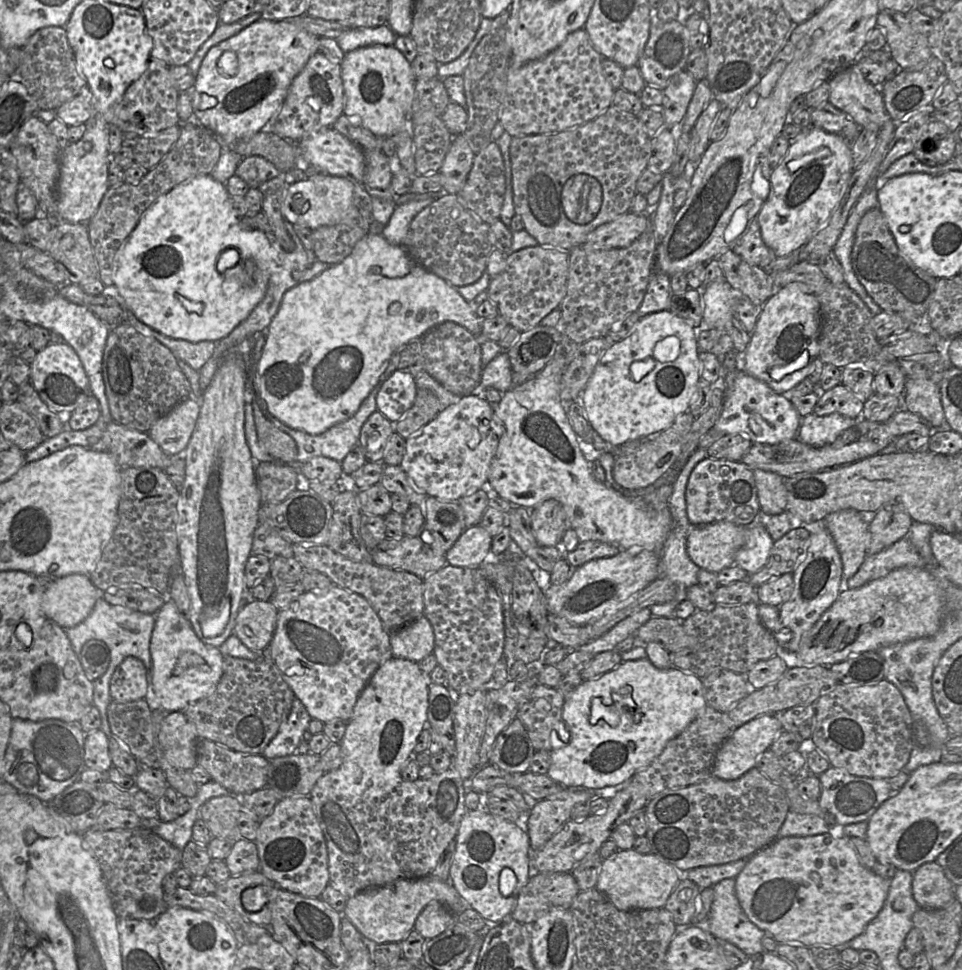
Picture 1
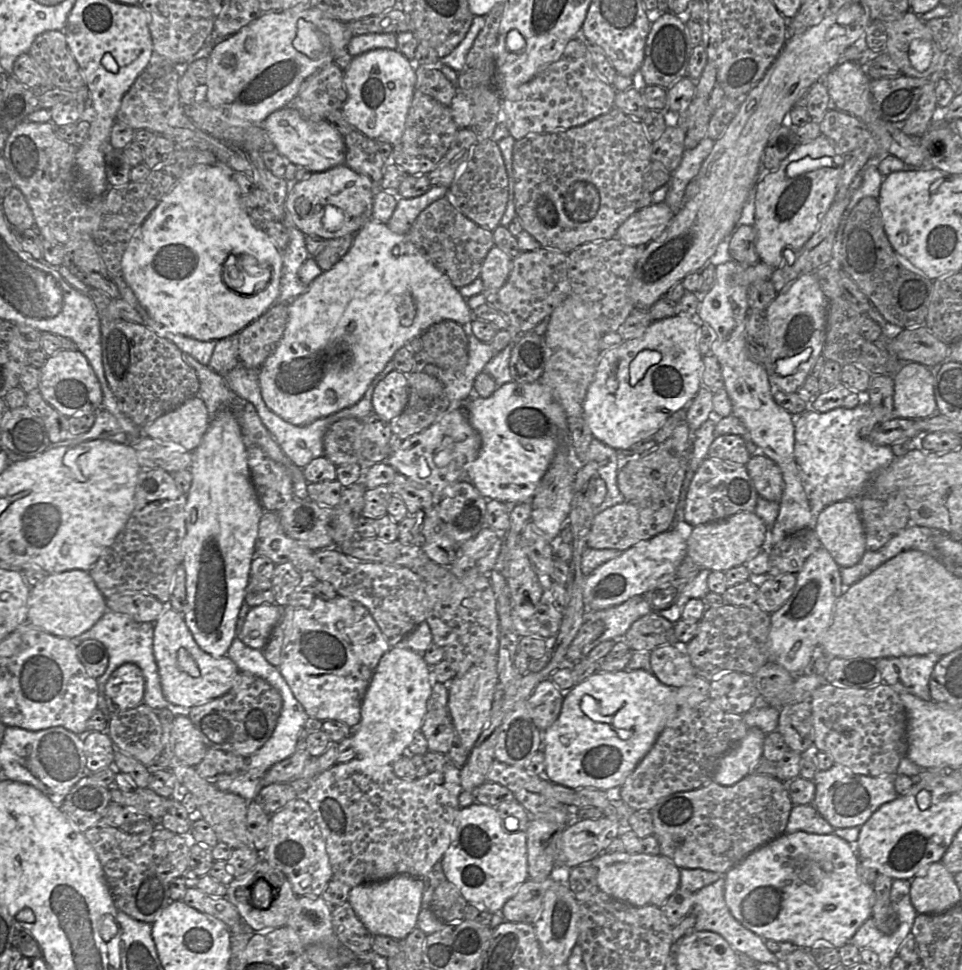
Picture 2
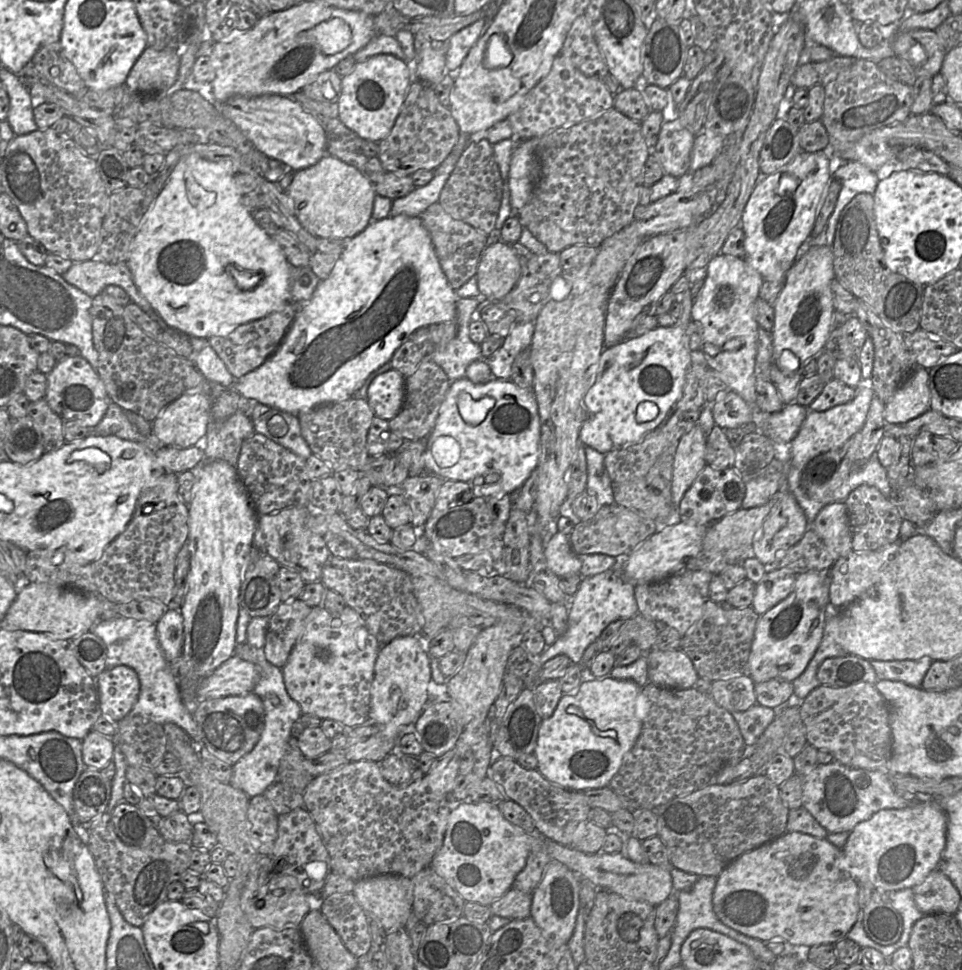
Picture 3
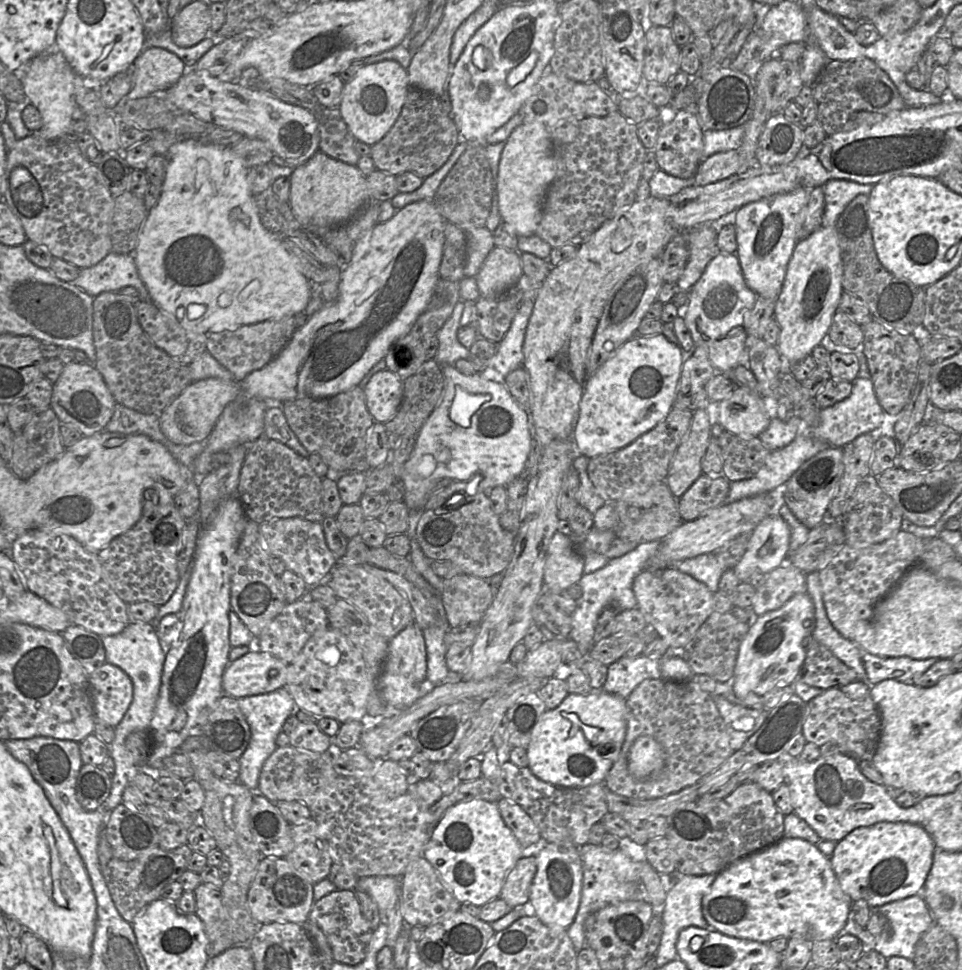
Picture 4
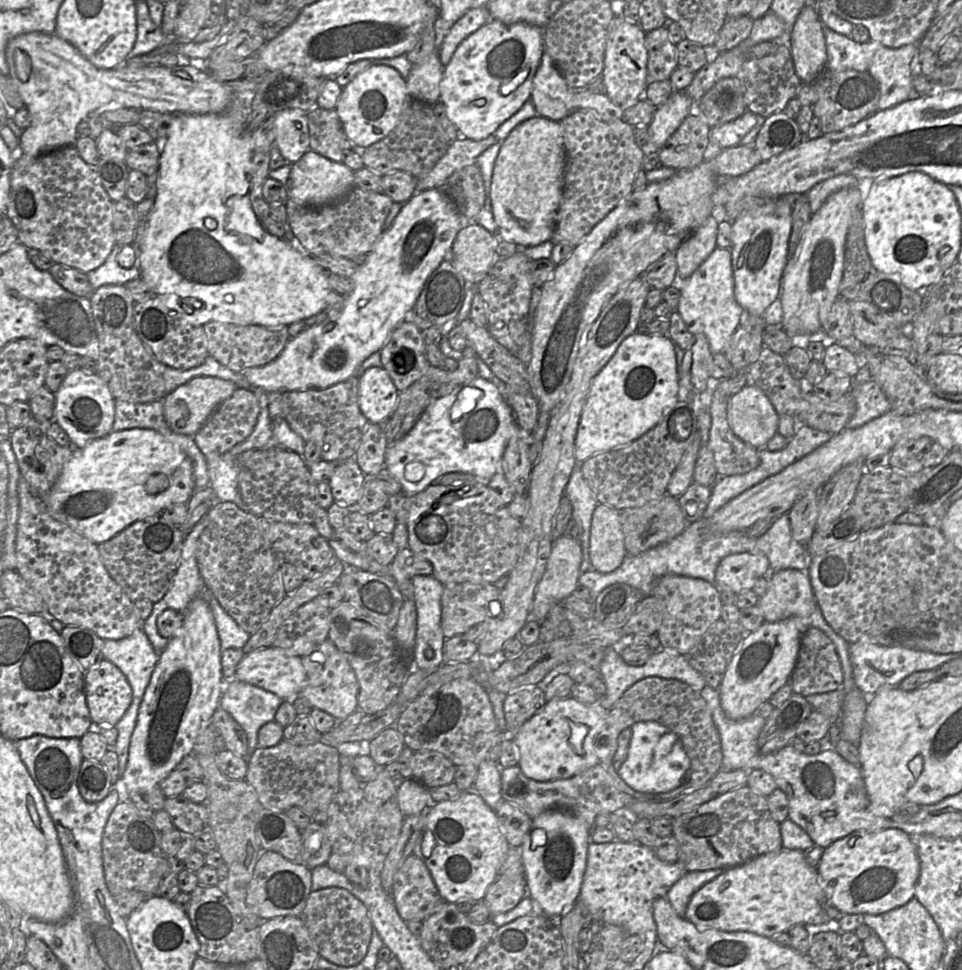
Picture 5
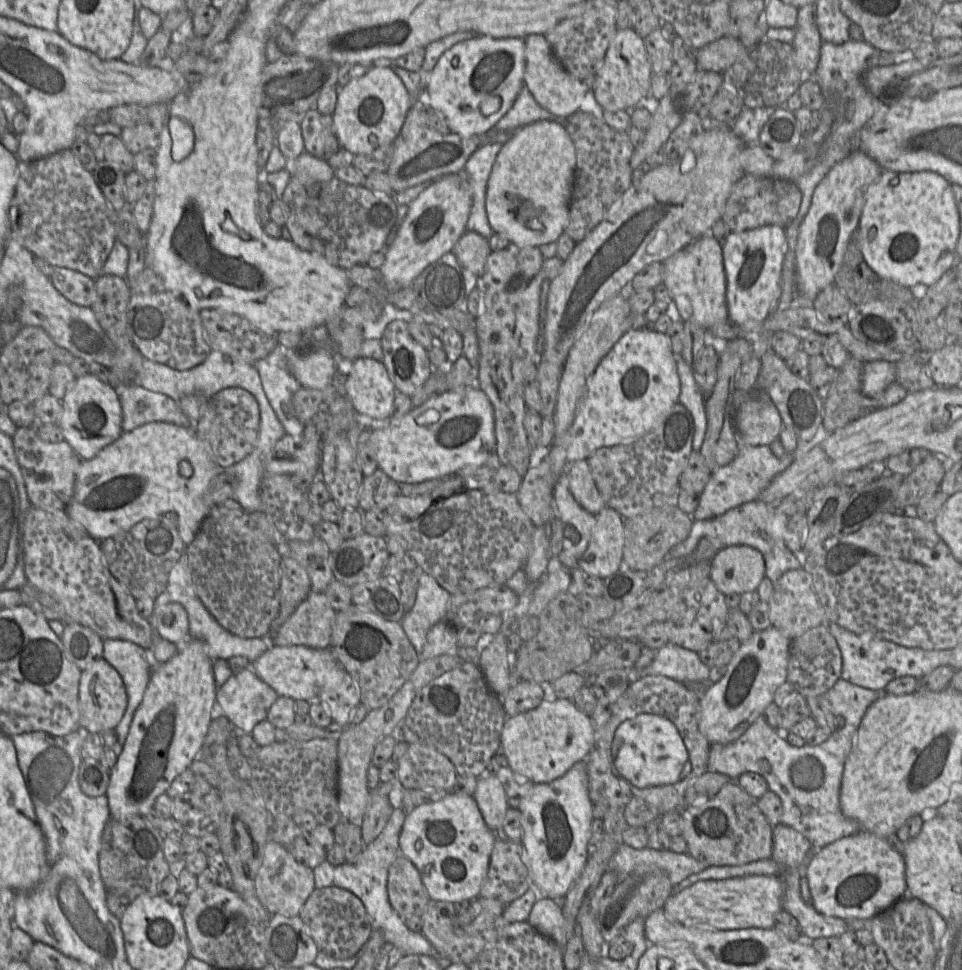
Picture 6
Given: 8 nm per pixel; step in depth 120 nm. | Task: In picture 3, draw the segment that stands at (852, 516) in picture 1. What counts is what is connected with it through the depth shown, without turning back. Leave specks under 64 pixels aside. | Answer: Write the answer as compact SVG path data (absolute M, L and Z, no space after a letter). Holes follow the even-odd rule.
M844 502L825 505L809 528L823 540L835 561L852 551L852 532Z

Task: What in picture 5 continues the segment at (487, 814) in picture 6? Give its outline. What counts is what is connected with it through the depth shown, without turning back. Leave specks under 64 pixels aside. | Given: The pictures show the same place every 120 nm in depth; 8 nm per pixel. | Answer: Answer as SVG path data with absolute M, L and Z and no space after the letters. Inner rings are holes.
M485 759L478 766L478 773L473 786L473 790L495 811L503 801L501 795L501 773L497 763Z

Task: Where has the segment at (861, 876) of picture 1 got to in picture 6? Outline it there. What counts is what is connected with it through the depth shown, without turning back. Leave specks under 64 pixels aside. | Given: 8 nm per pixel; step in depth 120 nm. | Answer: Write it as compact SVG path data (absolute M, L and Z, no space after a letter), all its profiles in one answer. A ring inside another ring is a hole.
M752 875L722 880L698 881L676 891L665 901L662 909L666 916L687 927L709 930L735 930L744 928L773 928L777 913L782 909L784 886L781 876Z

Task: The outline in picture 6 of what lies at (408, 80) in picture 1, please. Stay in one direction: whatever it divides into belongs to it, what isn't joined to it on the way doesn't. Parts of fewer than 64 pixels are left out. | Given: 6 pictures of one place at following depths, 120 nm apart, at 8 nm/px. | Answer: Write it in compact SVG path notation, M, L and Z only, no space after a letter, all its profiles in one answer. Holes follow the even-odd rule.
M374 66L361 77L355 78L343 87L338 88L338 97L335 110L332 114L334 134L343 148L354 155L370 154L382 146L391 145L398 137L406 116L413 104L406 87L390 66ZM369 136L378 138L376 144L371 144Z

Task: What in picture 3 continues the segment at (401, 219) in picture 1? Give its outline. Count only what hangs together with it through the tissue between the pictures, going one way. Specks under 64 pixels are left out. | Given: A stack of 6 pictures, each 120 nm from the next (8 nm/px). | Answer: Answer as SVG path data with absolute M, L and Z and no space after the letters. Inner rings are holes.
M455 146L445 160L434 170L431 181L421 187L415 187L406 196L392 200L390 216L405 214L420 217L433 203L437 202L440 193L453 172L464 150L456 150Z

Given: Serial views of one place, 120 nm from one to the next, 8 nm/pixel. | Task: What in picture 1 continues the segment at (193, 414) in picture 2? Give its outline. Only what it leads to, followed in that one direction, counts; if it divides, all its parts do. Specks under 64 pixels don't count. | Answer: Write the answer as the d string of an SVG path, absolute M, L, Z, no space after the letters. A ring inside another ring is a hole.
M187 398L159 418L147 432L170 456L183 455L194 432L201 407Z

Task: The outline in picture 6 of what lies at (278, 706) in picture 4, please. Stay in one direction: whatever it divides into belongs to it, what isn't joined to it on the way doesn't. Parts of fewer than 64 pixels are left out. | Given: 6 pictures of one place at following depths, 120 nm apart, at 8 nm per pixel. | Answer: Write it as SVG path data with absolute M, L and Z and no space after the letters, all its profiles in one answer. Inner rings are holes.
M251 667L235 674L217 689L216 712L225 715L235 731L251 734L254 726L266 720L268 711L279 697Z

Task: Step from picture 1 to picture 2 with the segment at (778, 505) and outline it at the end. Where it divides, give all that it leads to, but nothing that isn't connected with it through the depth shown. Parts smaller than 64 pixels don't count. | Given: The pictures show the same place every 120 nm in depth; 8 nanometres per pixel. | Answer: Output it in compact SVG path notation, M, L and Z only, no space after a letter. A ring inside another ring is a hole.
M754 454L746 468L758 495L769 501L780 502L784 480L779 466L763 454Z

